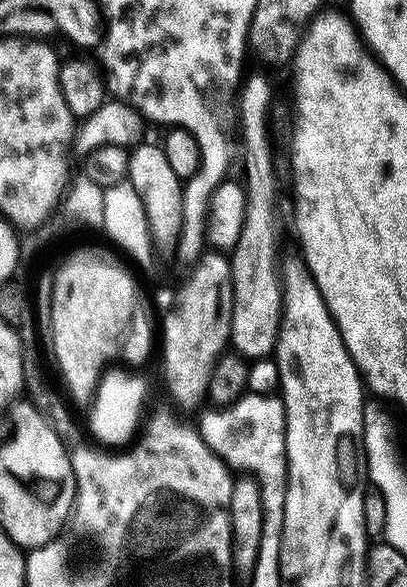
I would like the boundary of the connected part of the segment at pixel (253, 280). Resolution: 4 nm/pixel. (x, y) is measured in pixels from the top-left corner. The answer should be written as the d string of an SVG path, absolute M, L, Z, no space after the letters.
M252 75L249 77L248 80L247 79L248 79L248 76L247 78L243 80L242 86L239 88L239 91L241 90L240 91L240 135L242 138L244 138L244 179L242 178L242 186L243 186L244 195L245 195L245 219L244 219L244 224L242 225L242 233L238 237L238 241L230 249L230 262L232 265L232 338L230 340L230 343L231 343L231 346L235 348L235 350L239 352L239 354L243 355L245 359L249 361L255 361L258 359L269 358L269 356L271 356L273 352L275 352L276 338L278 337L278 333L280 332L280 310L282 310L282 308L284 307L284 293L282 290L282 279L281 279L281 276L278 274L278 267L276 271L276 163L274 160L272 160L272 143L270 140L268 140L268 106L270 106L272 103L272 87L260 75Z

